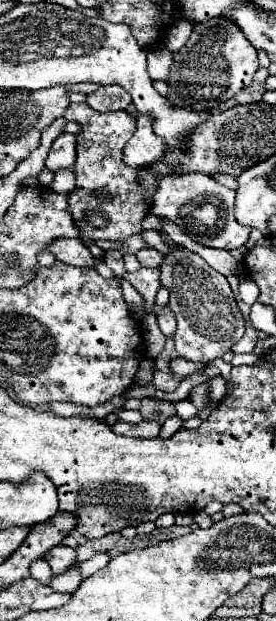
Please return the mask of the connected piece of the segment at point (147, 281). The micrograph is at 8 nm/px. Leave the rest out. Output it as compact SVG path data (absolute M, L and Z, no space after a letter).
M140 267L136 273L126 273L126 279L142 295L144 309L148 313L152 313L152 309L154 309L154 297L156 297L156 293L160 289L160 273L158 273L158 269Z

